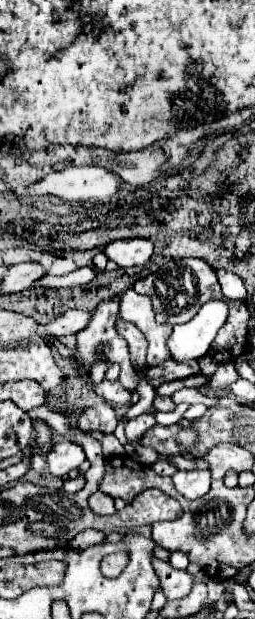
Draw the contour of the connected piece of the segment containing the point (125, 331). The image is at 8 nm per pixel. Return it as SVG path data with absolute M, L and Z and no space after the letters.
M122 318L116 320L116 332L118 332L129 345L132 366L134 366L134 368L140 368L140 370L146 370L146 368L148 368L146 362L148 342L142 332L134 326L134 324L124 322Z

